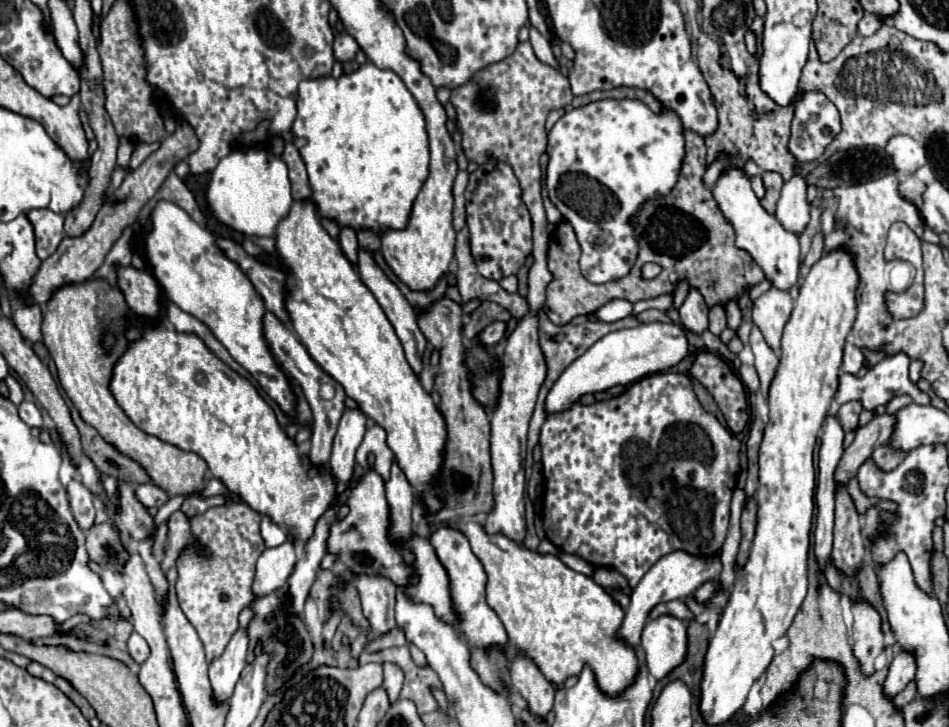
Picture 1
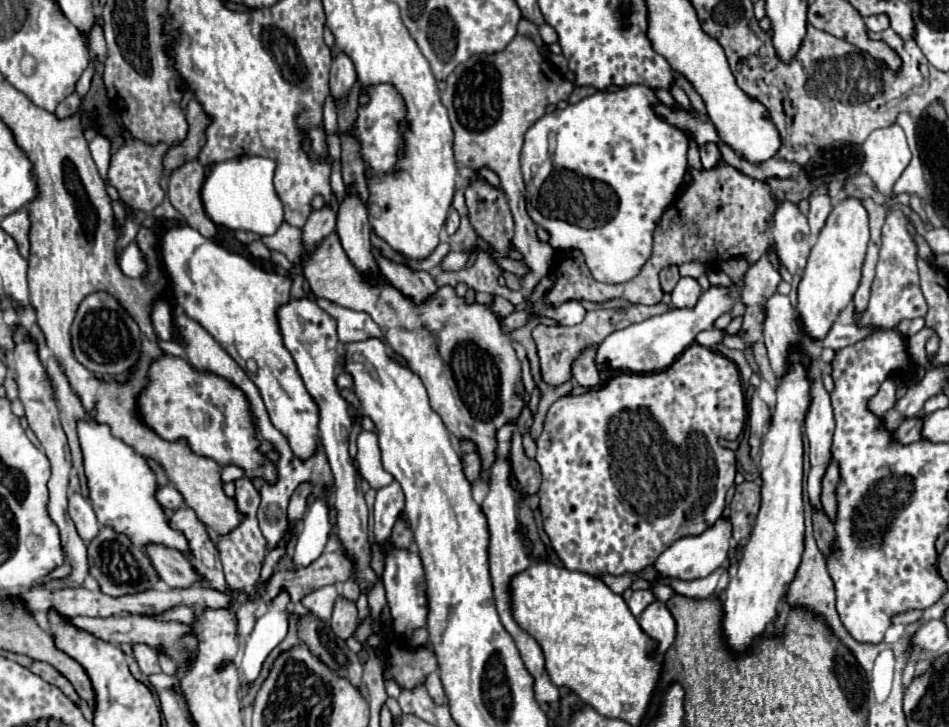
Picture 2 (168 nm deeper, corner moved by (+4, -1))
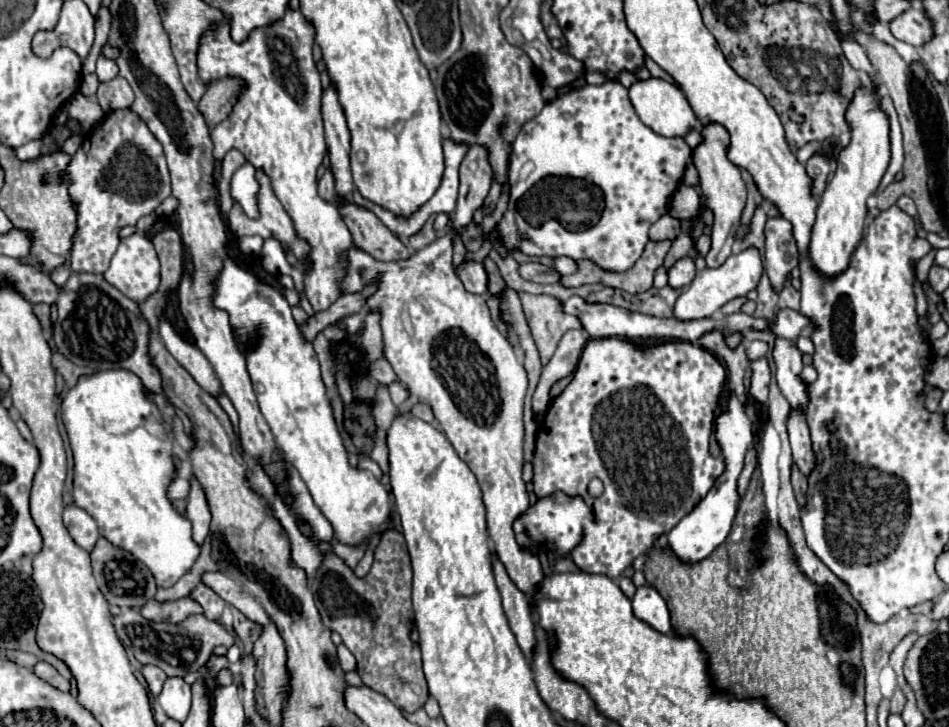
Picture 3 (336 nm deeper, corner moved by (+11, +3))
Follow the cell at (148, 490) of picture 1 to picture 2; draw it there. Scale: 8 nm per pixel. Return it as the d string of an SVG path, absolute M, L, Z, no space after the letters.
M173 486L159 488L159 492L157 492L157 500L159 500L159 504L161 504L163 508L167 508L167 510L177 510L177 508L181 508L183 502L185 502L183 496L179 494L179 490L173 488Z

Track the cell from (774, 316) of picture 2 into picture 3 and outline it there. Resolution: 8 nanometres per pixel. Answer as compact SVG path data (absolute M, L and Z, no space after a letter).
M776 338L772 358L776 364L776 380L778 388L782 390L784 398L790 402L792 410L806 412L810 404L808 384L802 380L802 352L798 350L796 342L786 338Z

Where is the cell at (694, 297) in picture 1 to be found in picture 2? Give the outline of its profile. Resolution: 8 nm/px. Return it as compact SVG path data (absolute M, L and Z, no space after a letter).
M681 278L677 286L671 292L673 296L673 306L675 308L685 308L685 306L695 306L697 298L701 296L701 286L695 278Z

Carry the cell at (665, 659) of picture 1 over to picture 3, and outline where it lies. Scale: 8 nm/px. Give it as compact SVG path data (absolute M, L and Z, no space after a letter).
M642 586L636 590L636 596L632 598L632 608L634 616L654 630L662 634L670 634L670 612L664 602L664 598L652 588L652 586Z

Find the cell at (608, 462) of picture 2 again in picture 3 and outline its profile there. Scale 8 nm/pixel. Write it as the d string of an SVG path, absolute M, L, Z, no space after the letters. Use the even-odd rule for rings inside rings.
M600 338L600 340L590 340L586 344L572 382L566 386L566 390L560 396L556 396L550 402L550 406L546 410L546 416L542 418L542 428L538 428L538 434L536 434L534 460L532 460L532 466L534 466L532 484L534 484L534 492L536 492L538 498L550 498L550 496L562 492L570 498L580 496L586 502L586 506L592 508L594 518L584 520L584 530L582 530L580 544L574 550L568 552L568 558L582 572L602 574L602 576L608 576L608 578L618 578L628 566L632 566L632 562L638 556L648 554L658 544L658 540L668 530L672 530L686 514L690 514L696 508L696 504L714 488L716 480L726 470L724 456L714 458L710 454L710 436L714 434L714 428L716 428L714 420L716 420L716 414L718 414L718 406L720 406L720 398L722 398L722 392L724 392L724 386L726 386L726 378L728 378L728 372L726 372L724 364L714 354L710 354L708 350L704 350L696 344L690 344L690 342L664 342L660 346L642 348L642 346L636 346L632 342L624 342L620 338ZM594 476L604 482L604 494L600 498L588 496L588 490L586 490L590 478L594 478Z

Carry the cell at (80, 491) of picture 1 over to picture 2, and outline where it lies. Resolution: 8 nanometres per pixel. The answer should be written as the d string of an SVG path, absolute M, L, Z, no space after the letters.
M71 494L69 496L69 516L75 522L77 532L85 542L91 542L99 534L101 524L97 520L95 512L93 512L93 506L81 494Z

